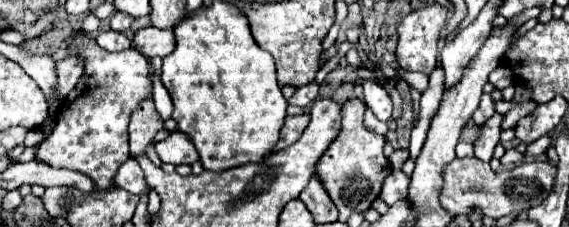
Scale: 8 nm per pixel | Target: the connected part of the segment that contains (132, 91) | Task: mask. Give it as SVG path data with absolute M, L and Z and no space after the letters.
M83 30L71 32L67 38L67 56L79 56L83 62L83 76L79 78L77 86L67 94L67 100L63 104L63 110L57 114L57 122L53 132L39 144L37 158L51 164L53 168L67 168L81 172L91 178L97 190L109 190L115 186L115 174L119 166L129 158L129 120L131 114L139 108L139 104L153 96L153 84L149 76L149 62L143 54L129 48L123 52L107 52L103 50L93 36L89 36Z

